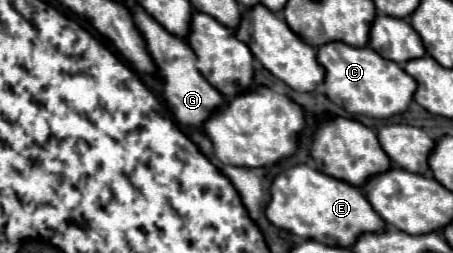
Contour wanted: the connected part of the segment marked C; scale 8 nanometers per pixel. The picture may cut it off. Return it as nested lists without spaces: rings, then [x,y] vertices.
[[[340,41],[326,43],[318,49],[318,61],[326,69],[324,87],[328,99],[352,115],[366,115],[374,119],[400,115],[408,109],[416,93],[416,79],[412,79],[402,65],[376,55],[370,47],[350,47]]]

